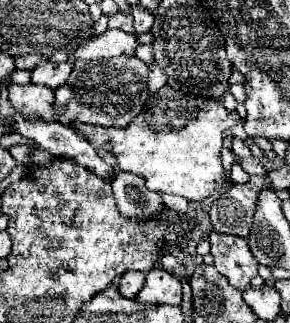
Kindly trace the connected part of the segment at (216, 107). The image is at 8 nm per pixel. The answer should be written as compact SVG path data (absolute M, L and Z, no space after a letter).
M159 89L155 95L149 95L147 103L139 111L139 115L125 127L81 127L77 121L71 121L71 127L77 129L85 137L85 141L95 147L97 151L105 145L111 145L111 155L117 161L119 171L127 171L133 175L139 175L145 179L145 185L153 193L171 193L185 197L189 201L203 201L211 197L215 191L225 187L223 181L223 165L221 165L221 147L223 147L223 131L229 127L243 123L243 119L237 113L227 113L223 103L217 101L201 101L201 97L185 97L183 93L177 93L173 89Z

